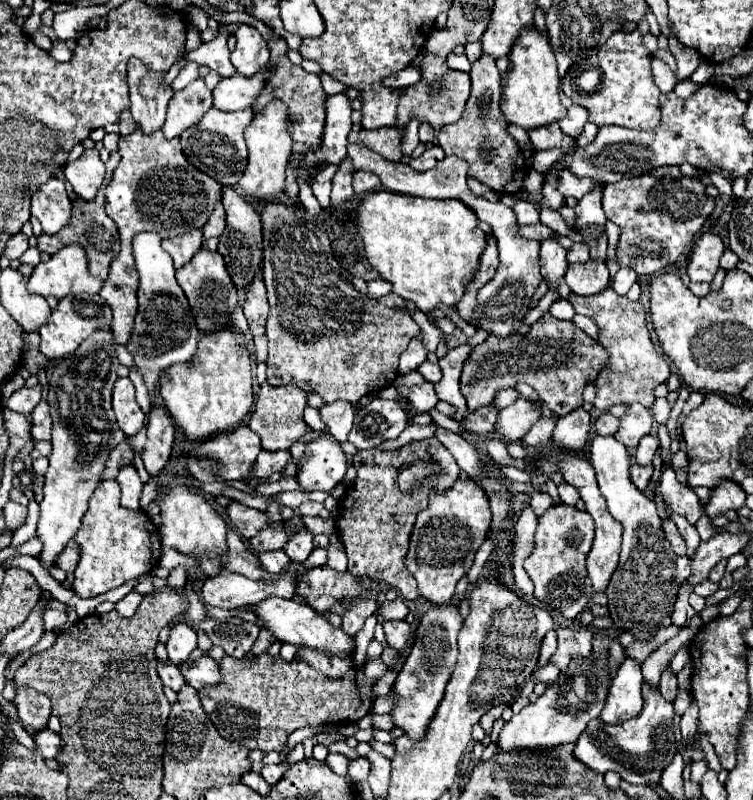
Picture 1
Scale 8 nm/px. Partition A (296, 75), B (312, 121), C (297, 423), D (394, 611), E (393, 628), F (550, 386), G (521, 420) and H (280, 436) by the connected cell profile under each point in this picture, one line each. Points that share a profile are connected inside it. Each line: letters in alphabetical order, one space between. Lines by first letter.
A B
C H
D
E
F
G

